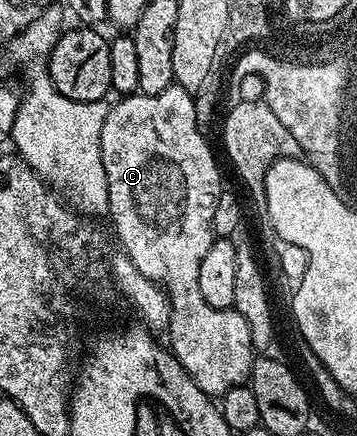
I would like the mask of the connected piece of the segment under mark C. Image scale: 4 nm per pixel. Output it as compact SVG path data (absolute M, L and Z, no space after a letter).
M173 85L157 95L141 95L137 93L121 98L116 102L120 103L115 104L113 102L109 106L108 116L102 125L102 141L100 142L102 165L106 165L108 215L110 216L110 220L112 219L113 227L111 227L111 230L114 232L114 235L114 230L116 230L117 236L115 235L115 238L118 240L119 246L130 257L130 261L136 266L138 273L142 273L150 281L159 283L168 295L168 300L170 301L170 321L166 328L166 336L168 335L169 341L167 340L167 342L170 344L172 354L176 356L177 361L182 365L182 369L186 369L186 373L190 373L194 385L202 388L209 397L222 397L231 387L238 387L249 382L254 362L254 348L252 346L252 338L250 337L250 329L246 325L244 318L235 309L223 311L222 309L214 309L214 305L206 305L206 300L202 298L202 293L198 290L198 265L202 265L202 257L206 257L206 249L210 249L214 238L212 222L214 221L215 203L222 192L220 167L216 164L215 157L212 156L211 145L204 140L206 138L205 132L200 131L195 123L195 101L186 89Z

